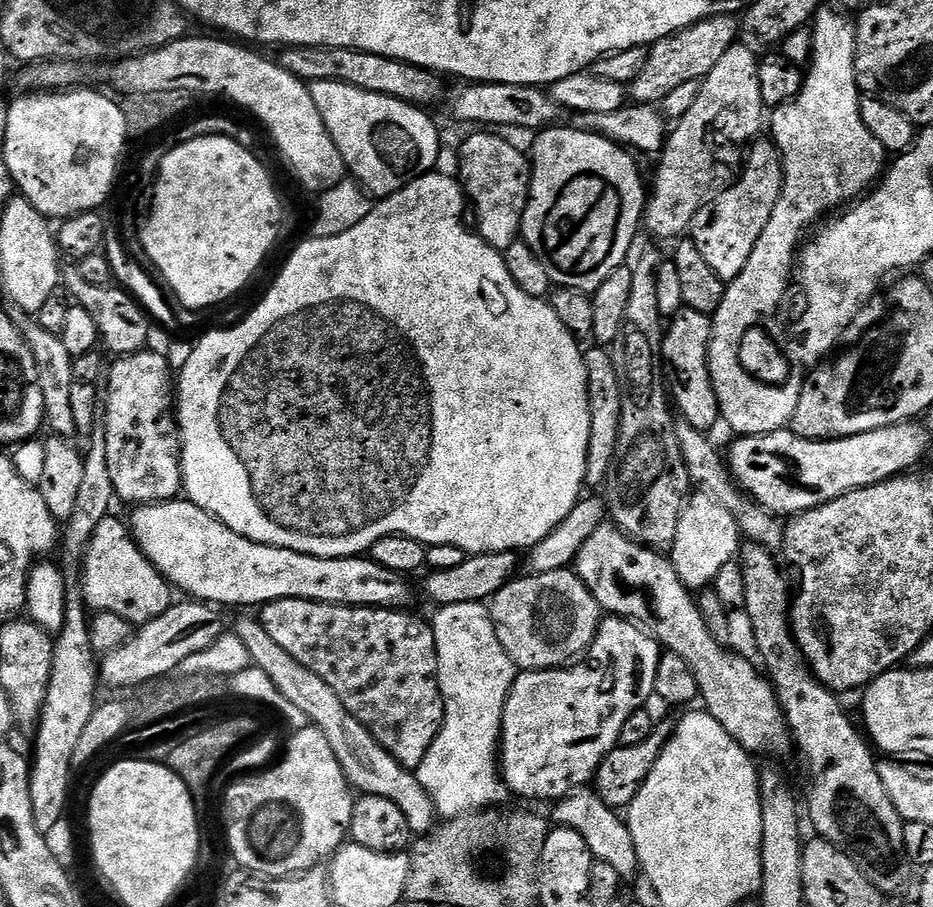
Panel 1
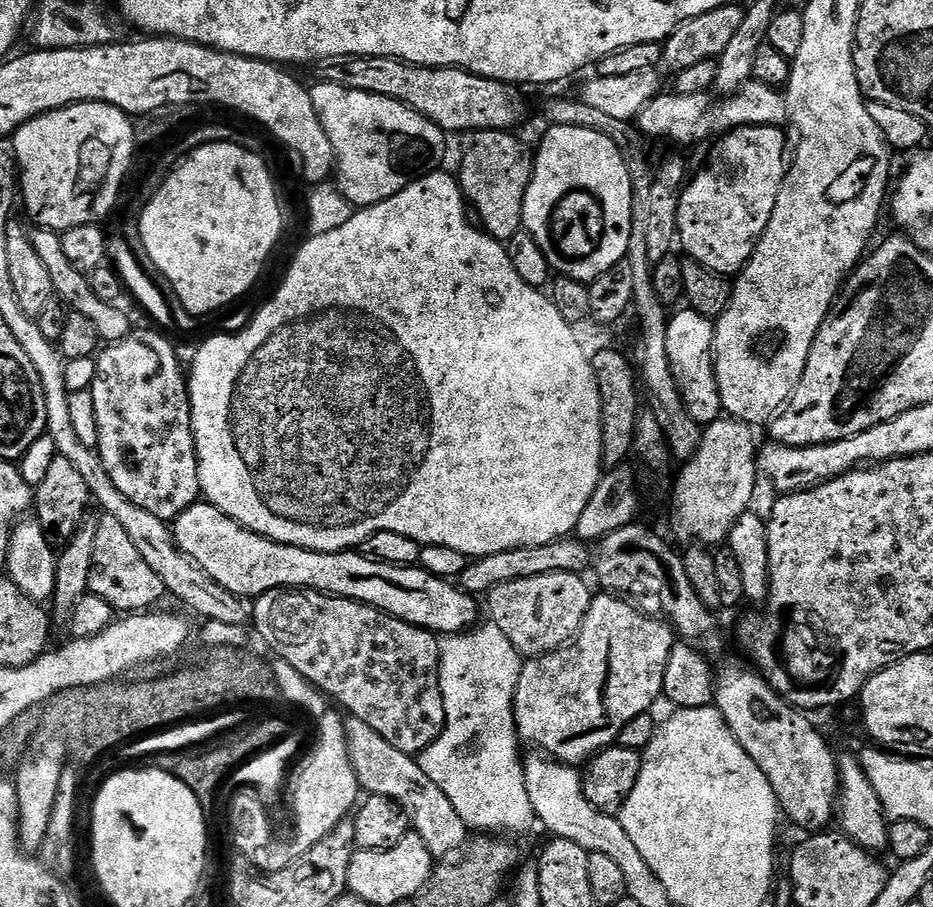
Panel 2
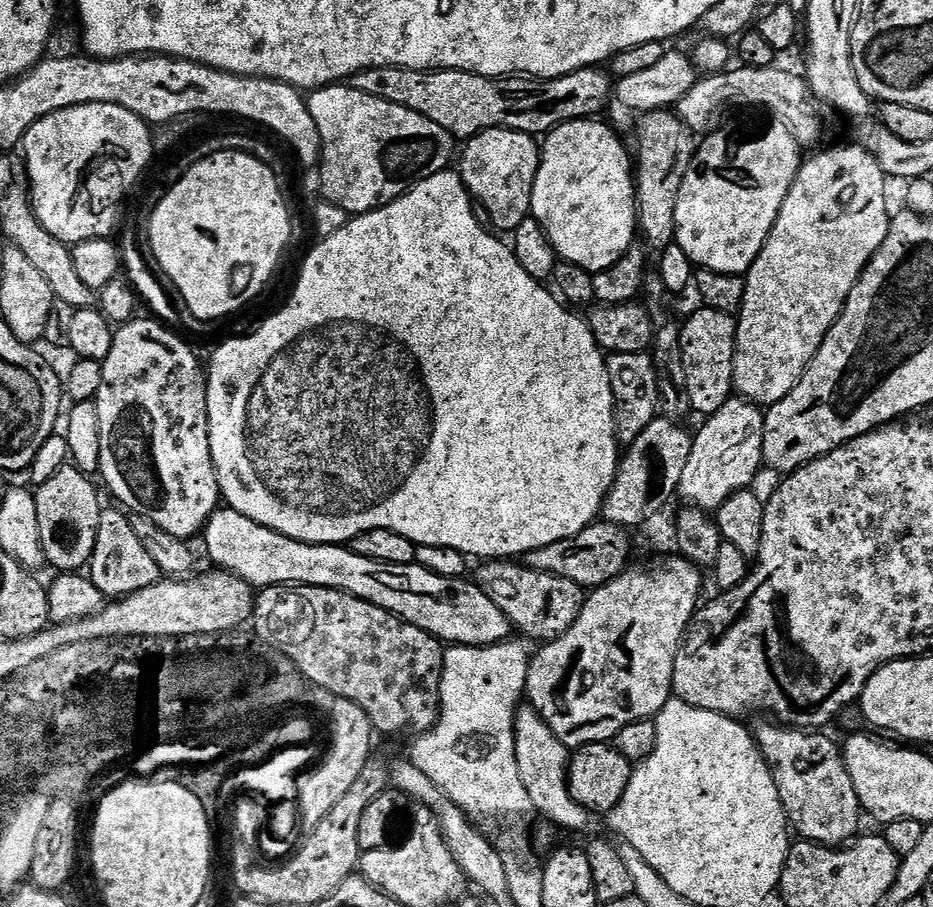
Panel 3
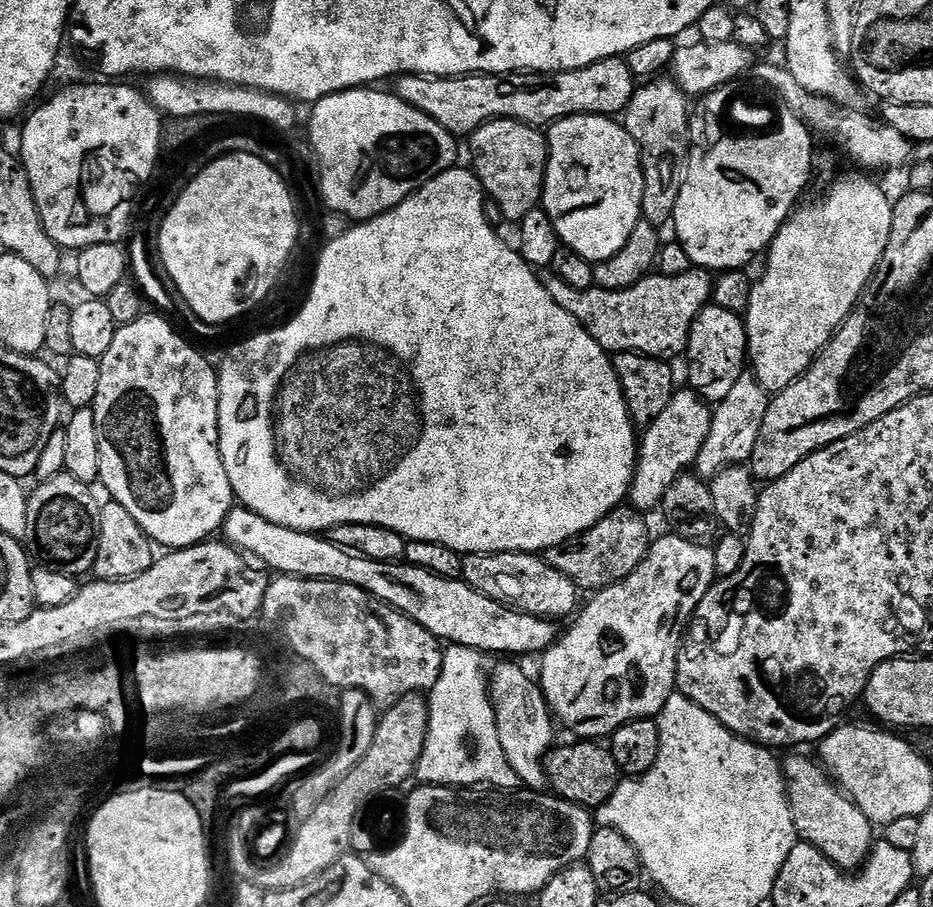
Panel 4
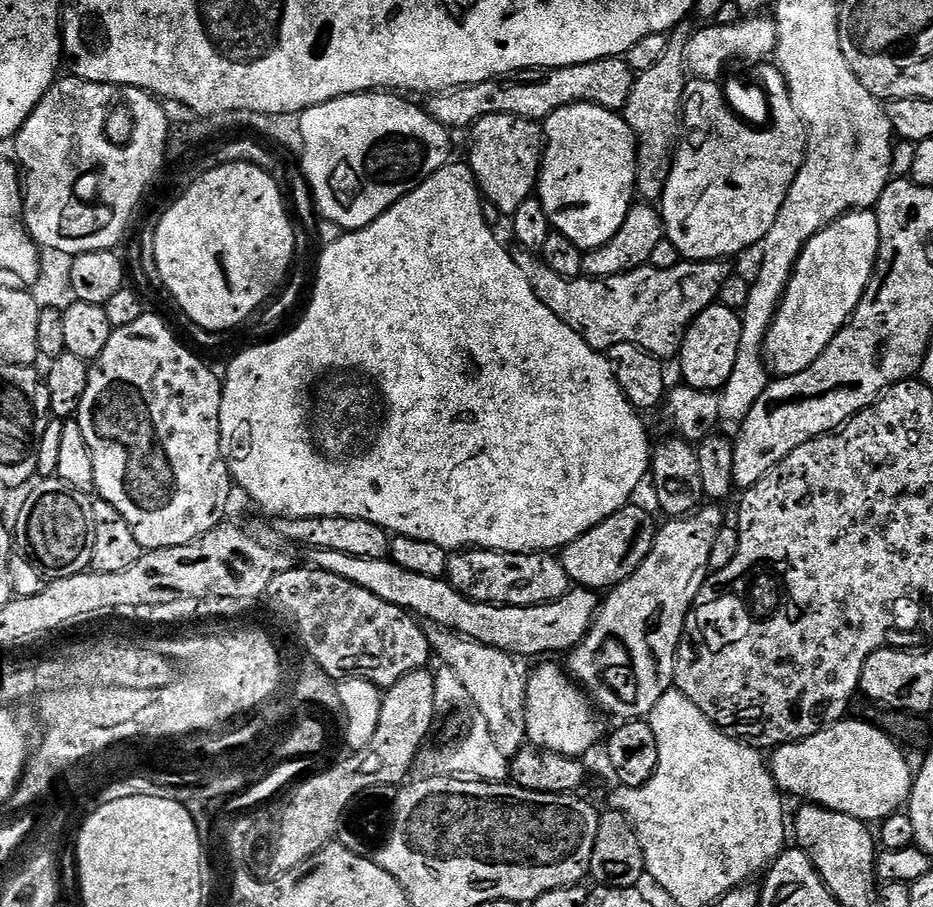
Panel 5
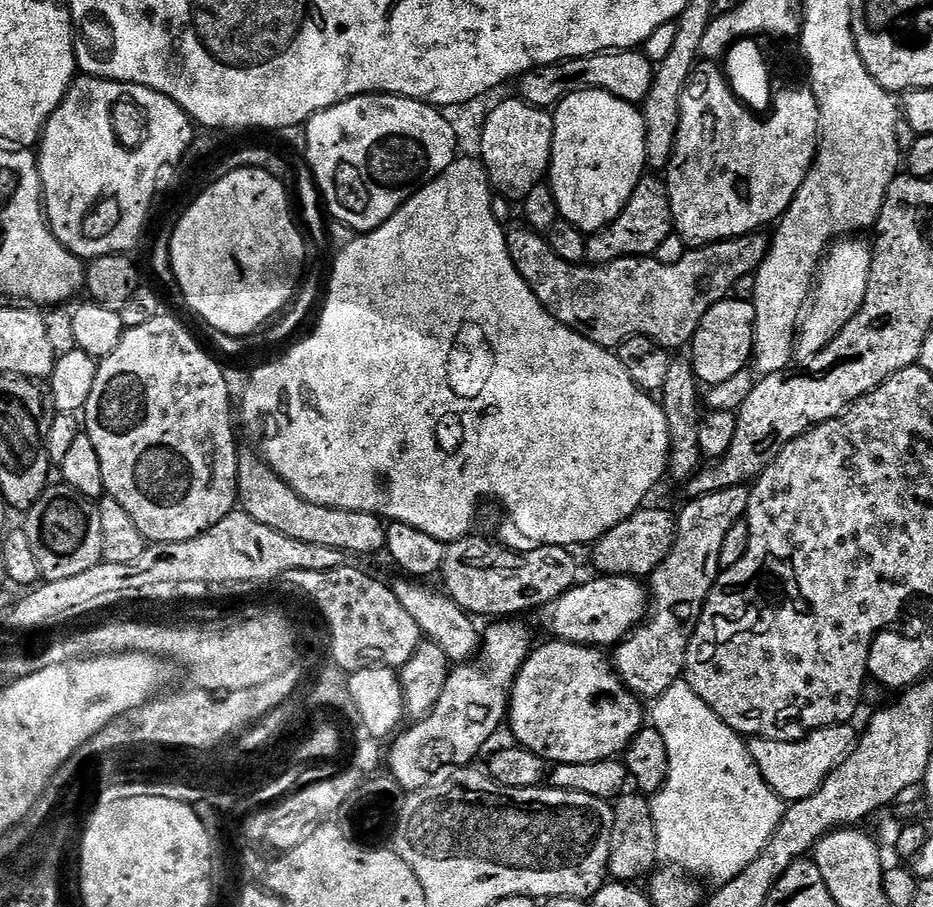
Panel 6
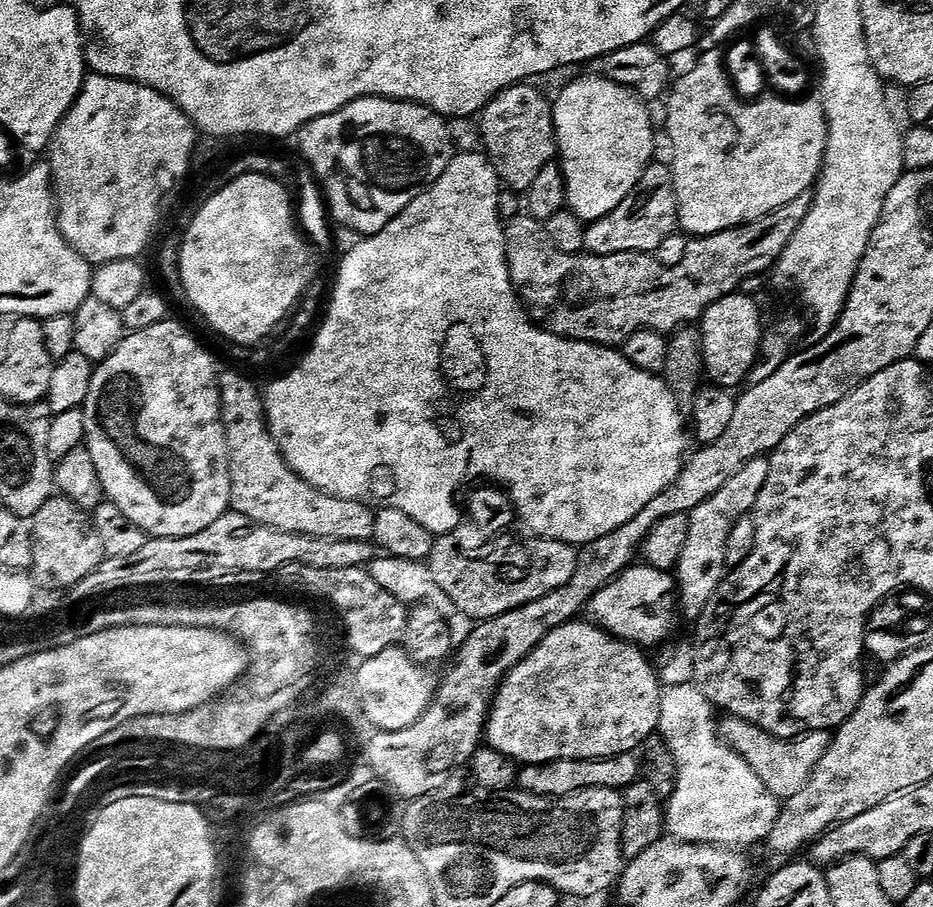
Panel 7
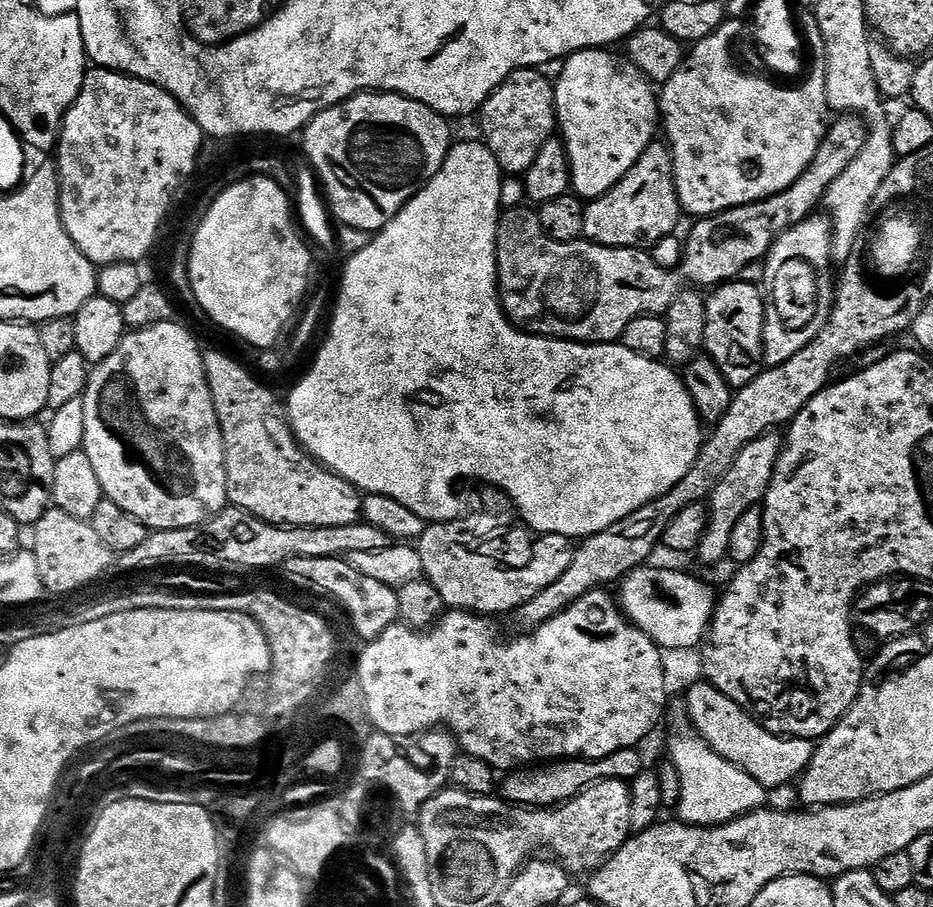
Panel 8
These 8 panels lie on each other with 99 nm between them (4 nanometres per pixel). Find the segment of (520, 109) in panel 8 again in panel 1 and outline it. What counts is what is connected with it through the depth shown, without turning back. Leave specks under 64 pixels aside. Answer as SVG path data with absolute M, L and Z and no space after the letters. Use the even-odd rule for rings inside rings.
M480 130L477 136L472 136L464 144L464 161L460 164L462 191L470 205L470 212L476 215L475 231L492 249L503 250L521 239L524 227L524 211L528 205L528 191L532 185L532 170L530 160L512 144L503 140L503 135L489 134Z

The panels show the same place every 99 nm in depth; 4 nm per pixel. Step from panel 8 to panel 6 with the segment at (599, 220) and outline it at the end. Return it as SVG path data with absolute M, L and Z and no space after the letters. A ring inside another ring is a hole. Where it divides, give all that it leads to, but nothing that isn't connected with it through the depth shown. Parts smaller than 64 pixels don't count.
M652 174L645 175L638 182L634 194L626 202L626 206L620 211L620 217L588 236L586 246L586 261L589 265L609 264L615 260L625 260L631 256L641 258L651 257L666 242L666 238L673 235L672 207L668 197L668 186L663 179L660 180Z

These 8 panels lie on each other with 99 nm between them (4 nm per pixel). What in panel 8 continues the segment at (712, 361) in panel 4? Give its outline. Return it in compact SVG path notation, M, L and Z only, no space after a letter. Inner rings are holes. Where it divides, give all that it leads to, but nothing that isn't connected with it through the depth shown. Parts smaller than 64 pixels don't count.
M729 282L719 285L707 297L704 348L733 389L745 388L762 371L765 311L765 297L755 284Z

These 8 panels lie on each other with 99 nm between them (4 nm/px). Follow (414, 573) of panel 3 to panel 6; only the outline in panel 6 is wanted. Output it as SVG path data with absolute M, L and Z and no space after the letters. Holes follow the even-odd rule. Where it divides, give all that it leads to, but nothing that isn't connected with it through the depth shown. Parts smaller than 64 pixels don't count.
M600 574L595 578L597 580L588 580L585 584L577 583L566 594L544 605L542 615L549 637L571 644L615 646L645 623L650 608L650 592L645 585L644 588L640 585L643 583L637 577Z

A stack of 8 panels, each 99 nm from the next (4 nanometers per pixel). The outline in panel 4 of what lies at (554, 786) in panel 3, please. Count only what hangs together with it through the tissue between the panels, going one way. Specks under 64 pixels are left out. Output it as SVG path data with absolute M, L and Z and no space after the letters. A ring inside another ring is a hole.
M508 662L512 664L504 664L500 669L495 673L494 671L490 676L490 695L492 697L492 704L496 708L496 725L498 726L498 736L500 741L502 742L502 750L506 754L506 758L510 762L510 766L514 770L514 774L518 774L518 778L520 779L521 785L525 789L531 790L533 792L543 792L545 791L546 785L548 784L548 773L546 771L546 761L549 759L550 753L553 751L554 743L552 744L552 739L555 738L556 732L552 729L552 724L554 725L554 717L552 714L551 708L549 708L548 703L546 702L546 698L544 697L544 692L540 689L539 683L535 679L532 680L527 676L526 673L523 672L522 669L519 668L519 663L516 662Z

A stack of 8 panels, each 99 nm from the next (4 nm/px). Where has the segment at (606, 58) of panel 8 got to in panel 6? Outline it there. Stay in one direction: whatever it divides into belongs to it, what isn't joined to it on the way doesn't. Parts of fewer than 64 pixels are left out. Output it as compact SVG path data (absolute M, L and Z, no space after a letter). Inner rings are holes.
M587 88L570 94L552 112L554 142L550 165L550 187L558 202L561 217L585 234L599 232L620 217L620 211L634 194L638 182L646 175L648 164L648 127L639 107L609 92Z

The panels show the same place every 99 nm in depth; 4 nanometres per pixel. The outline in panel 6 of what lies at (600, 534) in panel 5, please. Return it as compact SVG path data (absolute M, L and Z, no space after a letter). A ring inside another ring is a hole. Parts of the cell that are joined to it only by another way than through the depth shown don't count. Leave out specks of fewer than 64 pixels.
M645 506L630 518L618 522L608 533L591 545L592 564L597 573L606 576L651 577L664 559L672 553L676 541L677 517L664 508Z

